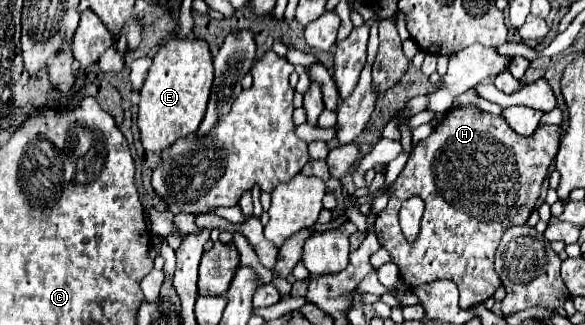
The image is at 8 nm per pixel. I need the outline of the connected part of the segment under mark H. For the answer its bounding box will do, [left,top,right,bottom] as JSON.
[374,107,560,309]

